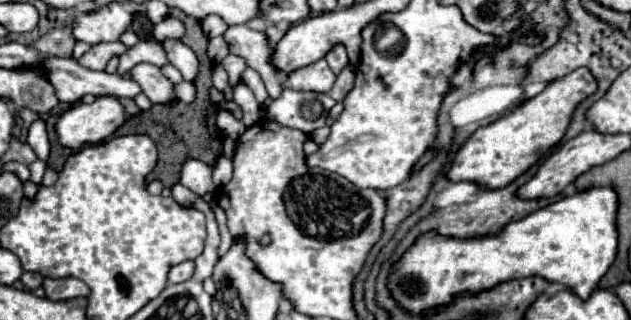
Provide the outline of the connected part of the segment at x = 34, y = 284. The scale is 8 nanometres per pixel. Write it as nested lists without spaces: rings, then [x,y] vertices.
[[[23,272],[23,276],[21,276],[21,282],[25,284],[25,288],[29,288],[29,290],[35,290],[35,288],[39,288],[39,286],[41,286],[41,282],[43,282],[43,276],[41,276],[41,274],[37,274],[37,272]]]

